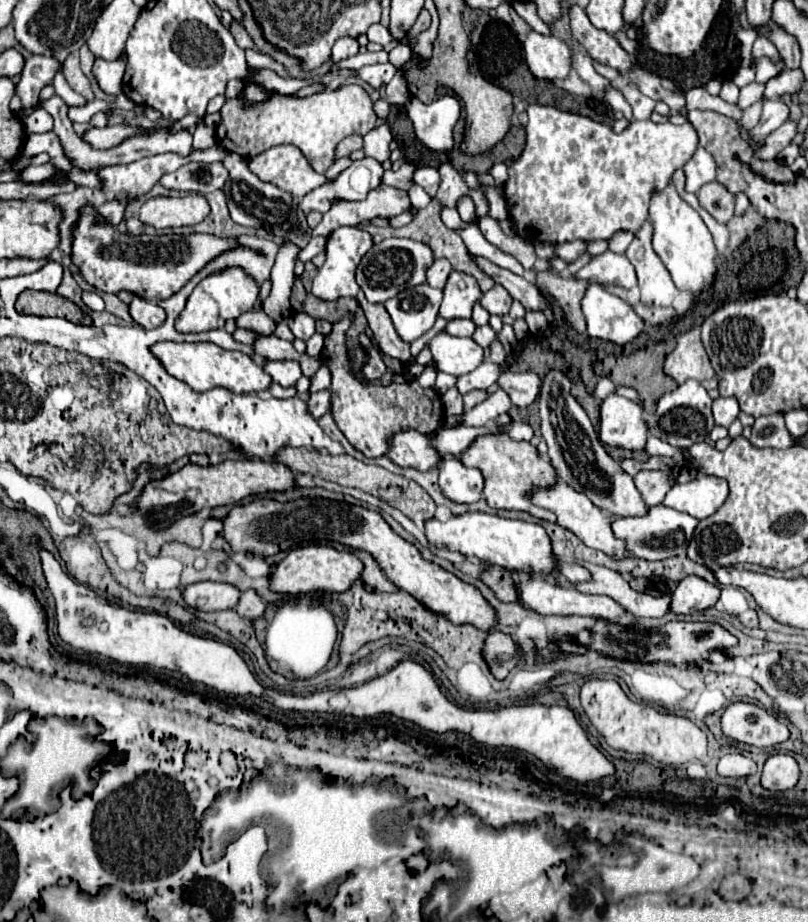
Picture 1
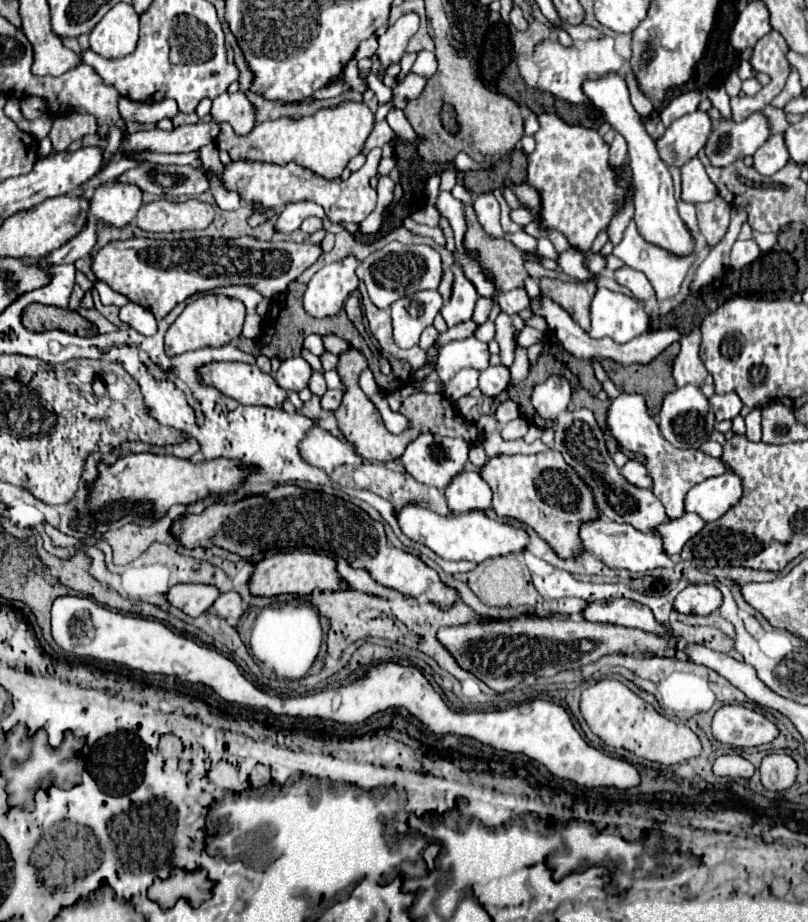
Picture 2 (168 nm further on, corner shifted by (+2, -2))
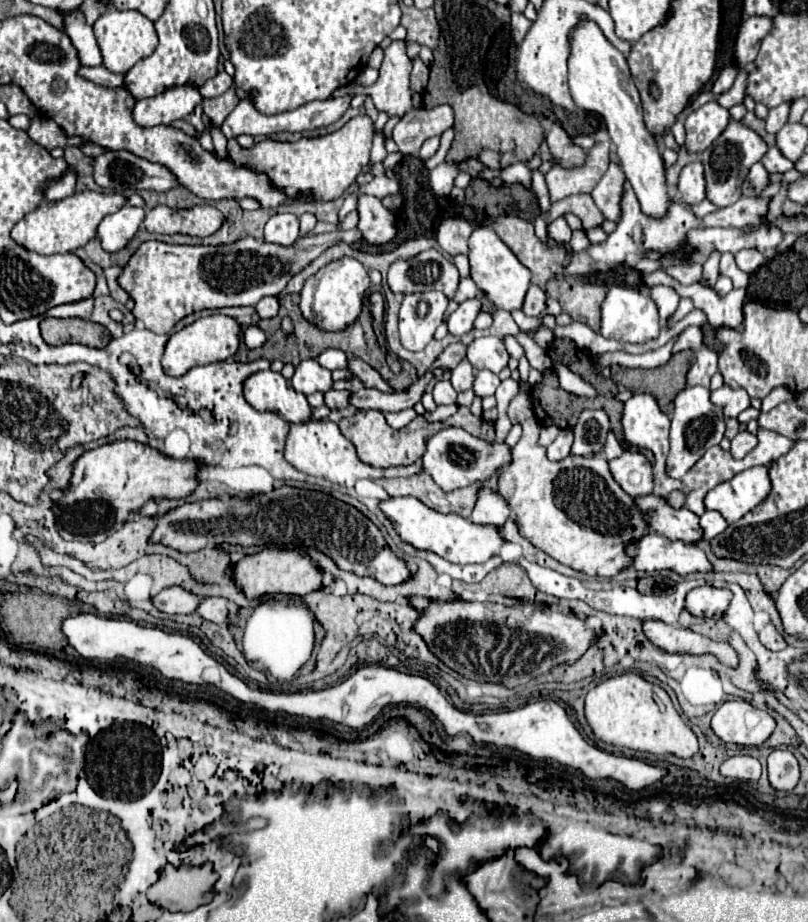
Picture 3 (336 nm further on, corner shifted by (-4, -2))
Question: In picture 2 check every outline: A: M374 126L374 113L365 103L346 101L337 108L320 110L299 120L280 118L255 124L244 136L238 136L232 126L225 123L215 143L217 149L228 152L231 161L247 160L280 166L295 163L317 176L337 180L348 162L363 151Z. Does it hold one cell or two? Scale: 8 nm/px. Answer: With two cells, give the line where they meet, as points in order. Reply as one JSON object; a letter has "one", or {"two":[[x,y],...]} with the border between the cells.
{"A":"one"}

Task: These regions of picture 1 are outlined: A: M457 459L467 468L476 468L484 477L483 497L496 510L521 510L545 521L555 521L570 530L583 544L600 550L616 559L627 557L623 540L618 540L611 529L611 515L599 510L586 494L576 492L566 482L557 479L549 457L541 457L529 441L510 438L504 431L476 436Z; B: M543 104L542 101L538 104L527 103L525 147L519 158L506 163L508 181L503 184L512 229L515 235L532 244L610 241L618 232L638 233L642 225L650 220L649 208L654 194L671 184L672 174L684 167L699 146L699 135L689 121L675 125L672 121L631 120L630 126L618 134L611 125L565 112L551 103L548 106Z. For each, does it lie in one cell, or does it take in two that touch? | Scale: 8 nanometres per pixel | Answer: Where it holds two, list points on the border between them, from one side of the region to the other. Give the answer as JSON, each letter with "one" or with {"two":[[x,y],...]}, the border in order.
{"A":{"two":[[556,479],[549,485],[533,486],[527,493],[532,503],[551,511],[555,520]]},"B":"one"}

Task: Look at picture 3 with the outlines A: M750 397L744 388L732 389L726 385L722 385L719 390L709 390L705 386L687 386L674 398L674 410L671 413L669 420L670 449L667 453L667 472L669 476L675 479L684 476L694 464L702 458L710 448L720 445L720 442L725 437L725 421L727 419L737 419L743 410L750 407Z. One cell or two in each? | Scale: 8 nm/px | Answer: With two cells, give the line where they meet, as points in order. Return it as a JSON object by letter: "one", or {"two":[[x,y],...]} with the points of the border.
{"A":{"two":[[711,391],[710,400],[721,410],[722,415],[726,419]]}}

